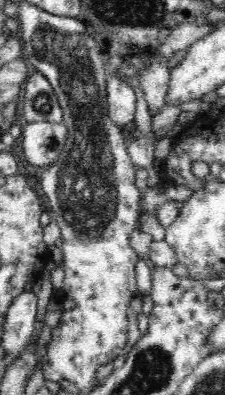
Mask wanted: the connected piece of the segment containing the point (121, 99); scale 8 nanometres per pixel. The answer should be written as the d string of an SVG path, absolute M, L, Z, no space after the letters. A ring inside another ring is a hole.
M109 76L106 82L109 117L115 124L126 130L134 124L137 110L135 90L117 76Z

